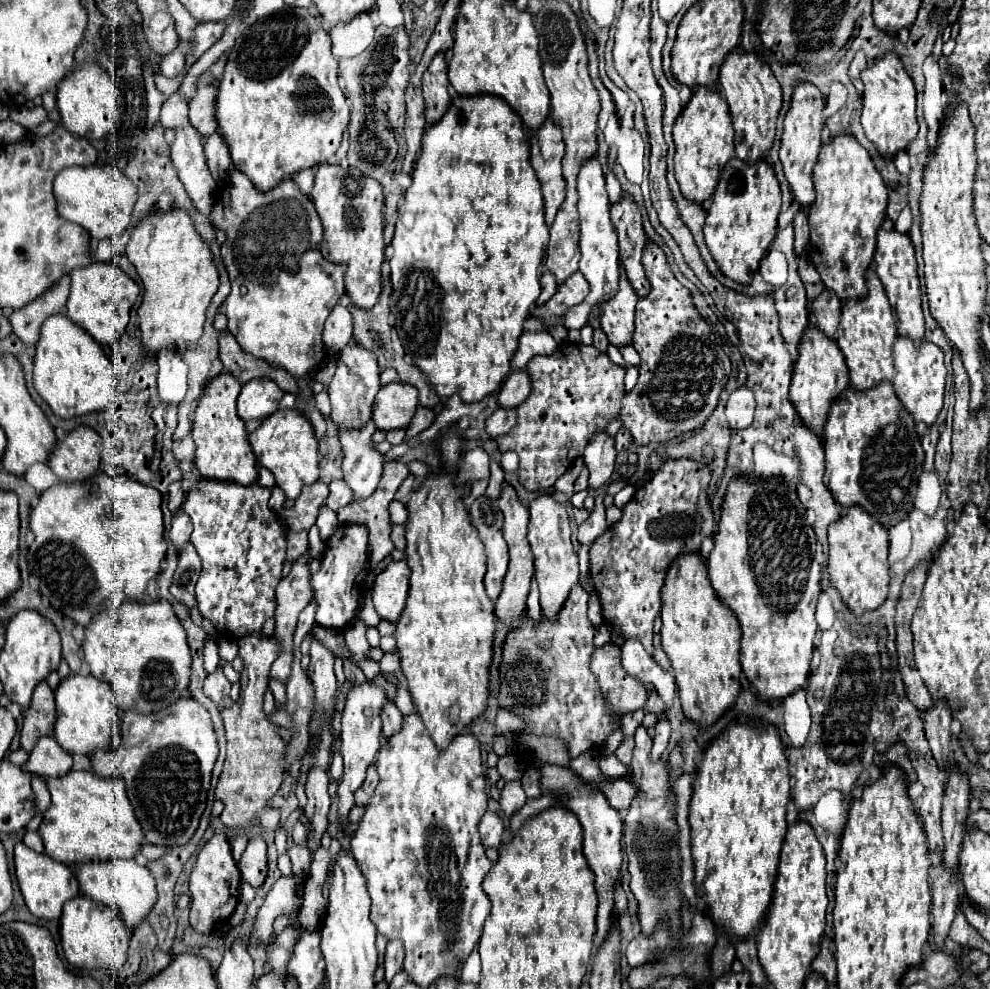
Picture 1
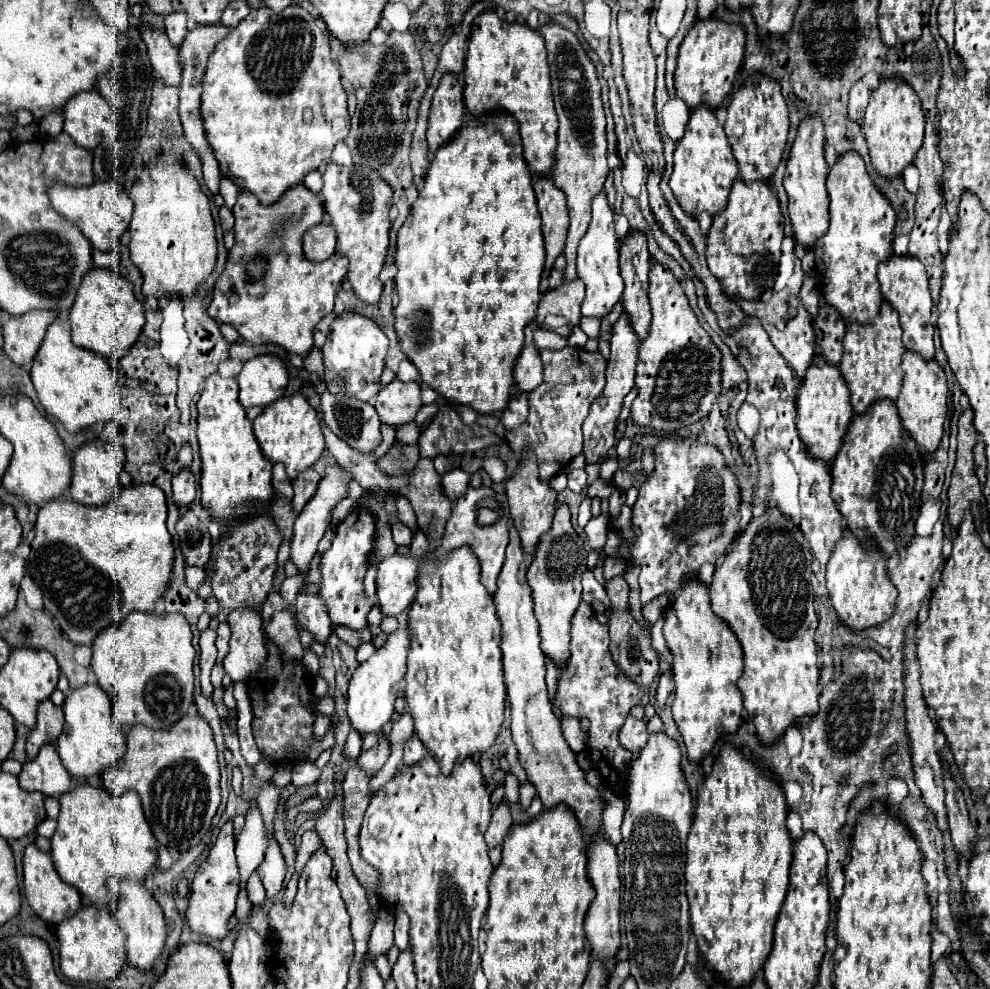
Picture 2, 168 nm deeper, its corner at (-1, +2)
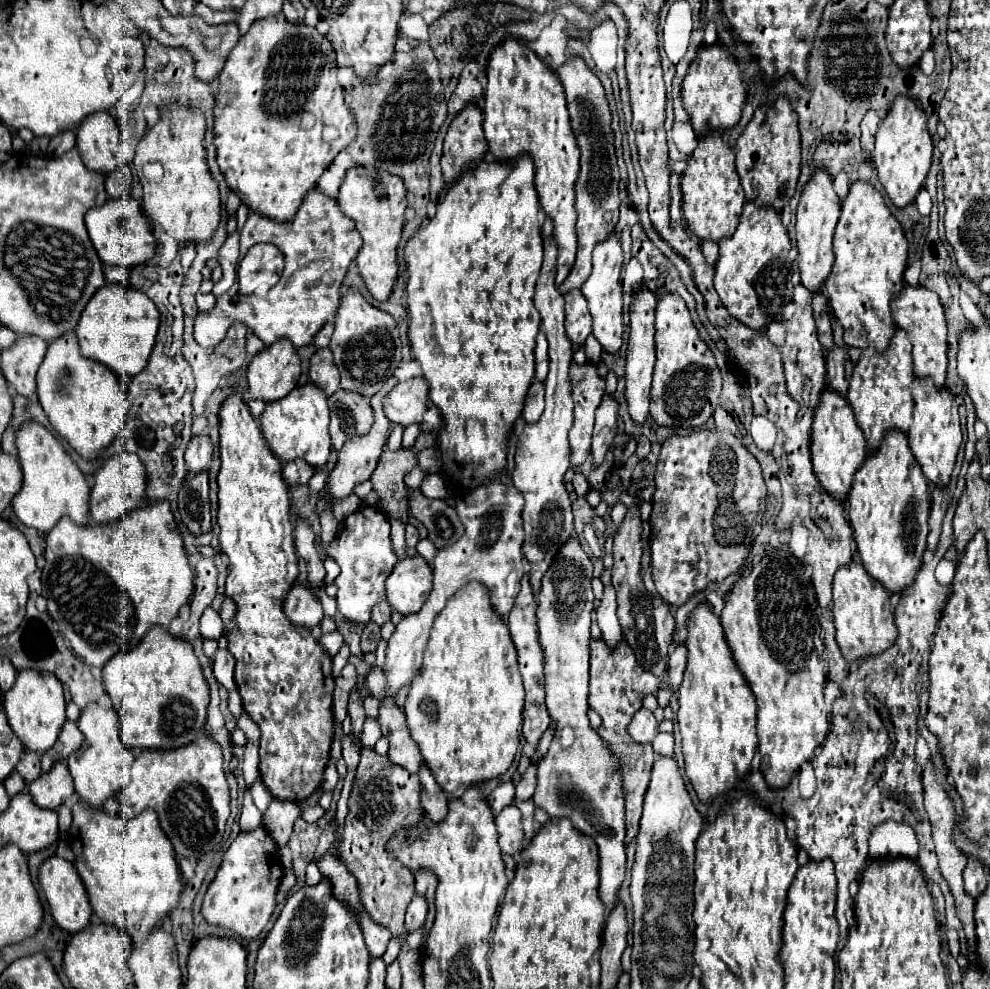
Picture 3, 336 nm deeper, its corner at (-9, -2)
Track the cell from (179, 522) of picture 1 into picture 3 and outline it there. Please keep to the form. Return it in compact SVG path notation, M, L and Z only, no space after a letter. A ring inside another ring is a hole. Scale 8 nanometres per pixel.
M193 436L191 442L187 444L185 450L185 462L189 472L199 472L211 464L211 454L213 454L213 444L211 438L207 436Z

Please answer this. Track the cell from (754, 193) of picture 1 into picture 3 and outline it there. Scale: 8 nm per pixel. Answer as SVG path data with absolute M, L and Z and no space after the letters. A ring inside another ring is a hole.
M747 202L735 234L719 242L719 260L715 264L715 290L733 318L753 330L765 330L771 322L783 322L783 306L793 302L791 248L793 246L781 224L781 216L773 208L757 208L753 202Z

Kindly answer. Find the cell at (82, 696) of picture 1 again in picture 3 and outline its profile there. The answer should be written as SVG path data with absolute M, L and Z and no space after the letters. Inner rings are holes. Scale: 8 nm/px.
M89 704L81 712L81 718L79 718L77 726L85 734L85 742L83 742L83 748L79 748L77 752L73 752L67 758L67 768L73 776L75 792L81 796L81 800L89 808L99 810L107 798L117 796L117 792L123 786L127 786L129 770L131 770L131 764L133 764L135 756L121 742L119 718L117 718L117 712L113 708L107 710L99 704Z

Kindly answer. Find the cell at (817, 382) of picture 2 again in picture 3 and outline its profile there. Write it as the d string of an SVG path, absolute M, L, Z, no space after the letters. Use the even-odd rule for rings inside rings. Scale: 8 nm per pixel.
M825 390L821 394L821 402L815 410L815 422L813 422L813 438L811 438L811 460L813 460L813 472L821 486L831 494L835 500L845 502L847 494L853 484L853 476L867 458L869 450L863 438L861 428L855 422L855 414L847 400L833 390Z

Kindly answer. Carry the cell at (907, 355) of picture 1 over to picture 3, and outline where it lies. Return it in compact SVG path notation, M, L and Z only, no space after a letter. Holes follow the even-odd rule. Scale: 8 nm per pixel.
M915 378L913 400L915 400L915 412L913 412L913 422L911 422L909 436L907 436L909 448L915 460L919 462L921 472L927 478L927 482L935 486L947 486L951 480L951 472L957 460L961 440L963 440L957 402L947 392L947 388L937 390L935 384L931 384L931 380L927 378Z

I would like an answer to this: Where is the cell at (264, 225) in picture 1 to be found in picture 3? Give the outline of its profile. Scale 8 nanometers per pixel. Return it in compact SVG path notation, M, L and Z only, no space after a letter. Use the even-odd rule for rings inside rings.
M311 190L295 220L279 224L257 212L251 212L241 230L241 250L249 250L259 242L269 242L283 252L285 268L277 286L267 296L243 296L237 290L237 282L217 298L217 304L209 312L199 312L195 318L195 342L203 348L217 346L227 328L233 322L243 322L265 344L273 344L279 338L289 338L295 348L311 344L321 326L335 316L341 298L341 284L347 274L347 266L355 260L361 236L355 222L347 218L335 198L323 196L319 190Z

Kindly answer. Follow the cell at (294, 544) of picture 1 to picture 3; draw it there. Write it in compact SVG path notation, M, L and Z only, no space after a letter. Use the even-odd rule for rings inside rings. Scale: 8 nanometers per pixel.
M295 584L289 590L285 604L283 604L283 610L293 624L307 626L307 628L313 628L325 616L321 600L315 600L315 596L311 596L311 590L307 586L301 586L301 584Z

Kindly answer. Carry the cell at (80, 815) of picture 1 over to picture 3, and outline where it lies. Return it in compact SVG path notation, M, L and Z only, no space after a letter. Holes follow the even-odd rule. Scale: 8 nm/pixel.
M77 802L73 806L69 840L75 848L75 868L83 878L93 912L103 922L125 928L133 942L141 944L147 940L149 932L179 906L183 878L171 842L159 828L155 812L145 810L133 820L123 820Z

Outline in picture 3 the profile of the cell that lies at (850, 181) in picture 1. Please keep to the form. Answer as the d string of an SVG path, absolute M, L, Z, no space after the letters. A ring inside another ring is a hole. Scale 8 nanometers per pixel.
M855 182L849 188L849 196L843 200L841 218L835 228L835 264L833 272L825 282L829 304L833 308L835 318L843 326L843 340L847 346L855 346L859 350L887 352L887 344L895 334L897 326L891 316L891 300L903 290L903 272L907 268L907 238L903 234L901 224L891 216L889 208L883 202L883 196L869 182Z

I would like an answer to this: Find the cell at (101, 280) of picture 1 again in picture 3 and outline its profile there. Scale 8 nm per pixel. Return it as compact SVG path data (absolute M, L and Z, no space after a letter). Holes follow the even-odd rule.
M105 284L85 306L77 324L77 338L85 358L97 360L125 378L133 378L147 366L157 328L159 310L143 292L125 284Z

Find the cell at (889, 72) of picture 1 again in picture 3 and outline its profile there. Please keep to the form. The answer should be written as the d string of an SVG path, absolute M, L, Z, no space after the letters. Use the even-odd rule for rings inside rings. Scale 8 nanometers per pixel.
M907 96L895 98L891 110L881 122L875 138L875 150L871 152L871 162L877 168L879 182L883 184L887 196L897 208L905 208L917 196L917 192L925 186L925 178L931 168L933 142L927 130L927 114L925 110L909 100Z

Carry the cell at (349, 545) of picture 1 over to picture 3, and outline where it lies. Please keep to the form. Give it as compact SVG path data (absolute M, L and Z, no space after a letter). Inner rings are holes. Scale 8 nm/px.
M361 506L345 518L341 532L327 546L327 556L331 556L341 568L341 574L335 578L339 588L335 598L337 608L353 622L367 624L371 620L371 608L385 600L385 580L399 560L393 550L389 532L389 518L377 506Z

